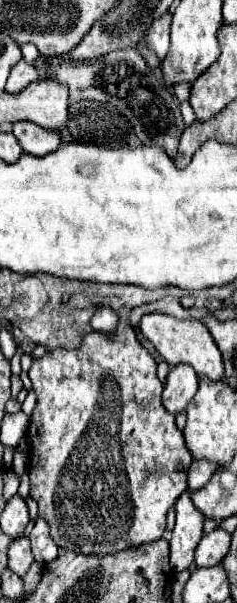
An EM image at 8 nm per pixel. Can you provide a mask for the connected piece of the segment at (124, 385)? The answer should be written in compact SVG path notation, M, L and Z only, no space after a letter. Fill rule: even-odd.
M121 316L115 336L107 336L101 332L89 332L83 338L83 344L75 350L57 348L47 352L45 356L33 360L29 368L29 378L33 382L33 392L37 396L37 404L33 414L29 416L27 430L27 456L29 456L29 478L31 478L31 498L39 504L39 516L45 518L51 526L51 536L59 548L87 554L111 554L119 550L127 550L139 544L147 544L159 540L167 526L167 512L177 502L177 498L187 490L187 470L193 462L193 456L185 444L183 432L175 426L175 416L169 414L161 404L163 384L155 374L153 356L139 344L135 330L129 326L127 316Z

